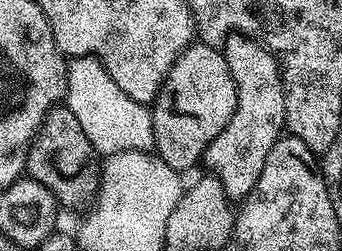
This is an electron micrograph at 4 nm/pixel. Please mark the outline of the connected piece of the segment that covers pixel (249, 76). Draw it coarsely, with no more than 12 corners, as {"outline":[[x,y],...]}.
{"outline":[[233,33],[236,108],[202,163],[229,199],[254,189],[285,130],[280,60]]}

